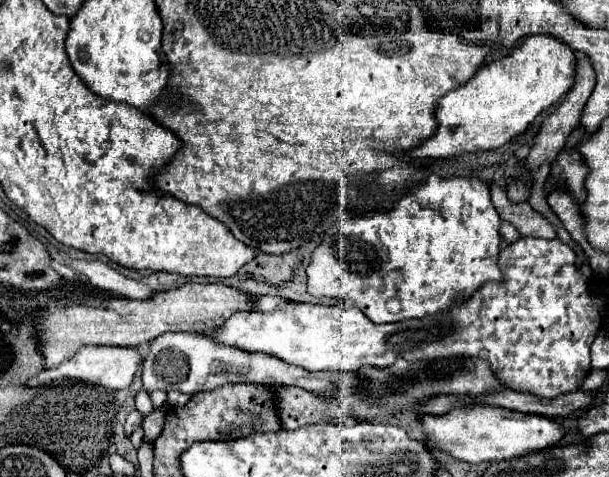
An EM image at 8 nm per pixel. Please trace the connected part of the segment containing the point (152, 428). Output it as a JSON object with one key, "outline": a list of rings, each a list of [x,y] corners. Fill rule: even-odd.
{"outline":[[[159,408],[145,417],[142,427],[144,430],[144,441],[146,443],[153,444],[156,437],[160,435],[163,429],[165,415],[166,411],[163,408]]]}

